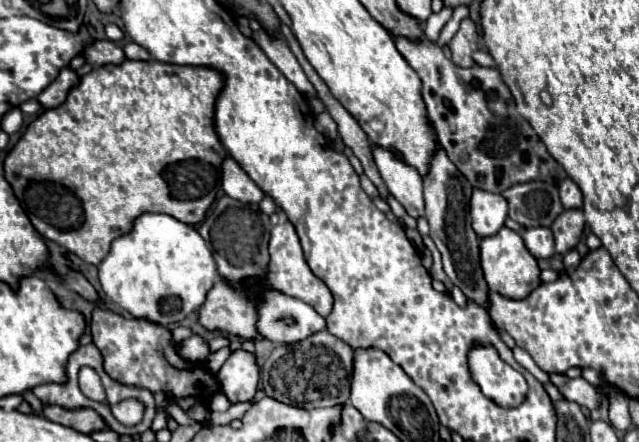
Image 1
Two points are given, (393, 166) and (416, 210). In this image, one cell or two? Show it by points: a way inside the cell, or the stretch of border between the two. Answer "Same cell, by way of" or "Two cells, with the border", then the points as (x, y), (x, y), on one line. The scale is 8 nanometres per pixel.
Same cell, by way of (402, 189)

